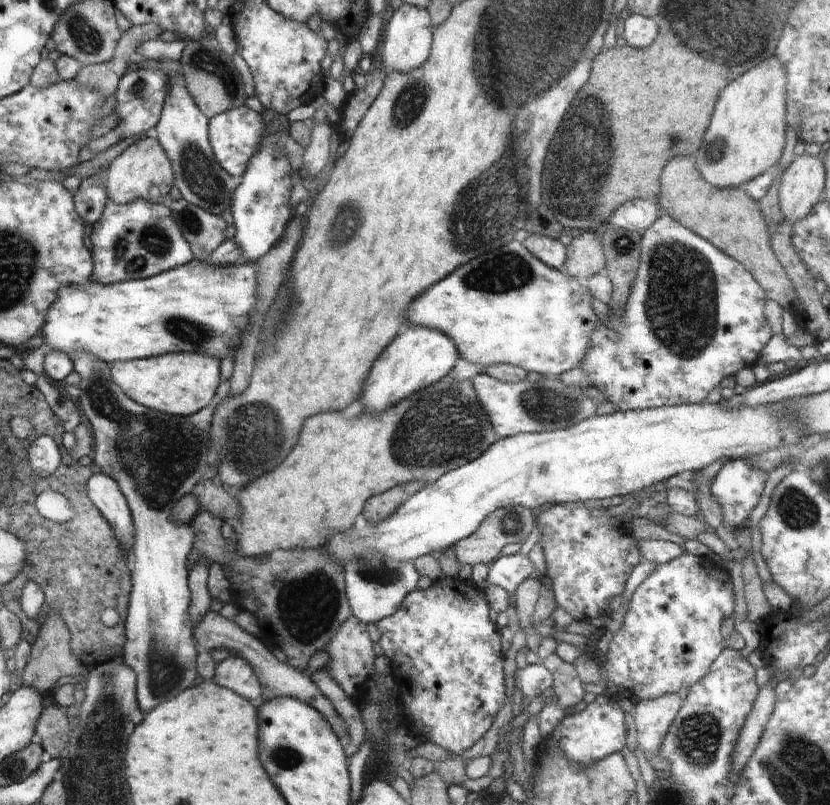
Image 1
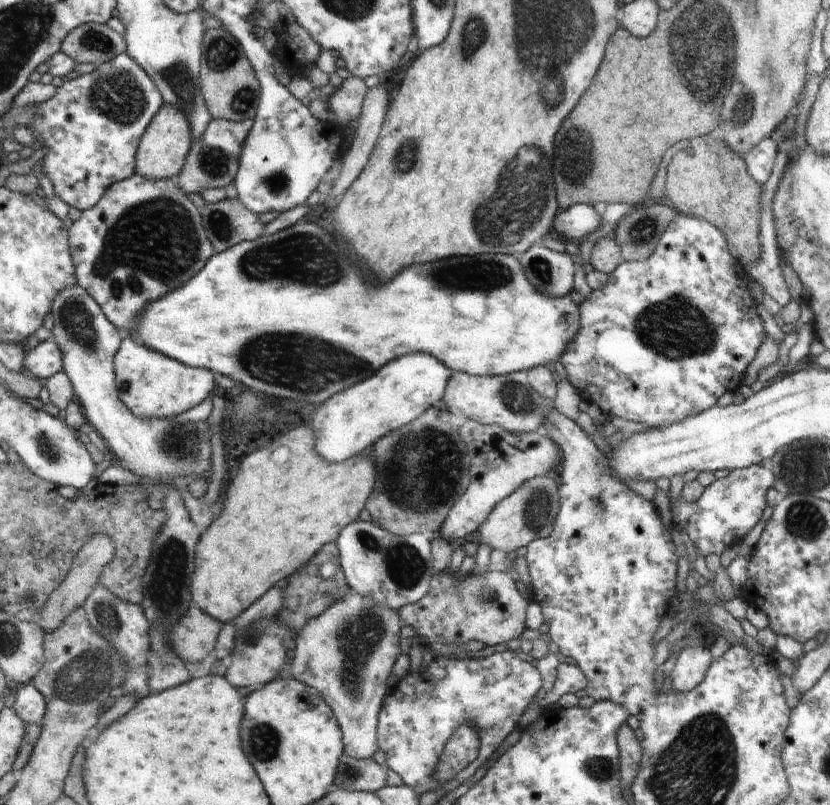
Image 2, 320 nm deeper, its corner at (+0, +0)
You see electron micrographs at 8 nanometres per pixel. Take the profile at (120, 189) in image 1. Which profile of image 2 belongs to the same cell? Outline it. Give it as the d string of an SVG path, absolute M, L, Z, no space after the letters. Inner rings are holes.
M164 104L153 123L145 131L137 149L137 162L134 172L150 180L166 180L174 174L180 174L185 168L186 158L192 149L193 134L190 132L189 119L180 108Z

